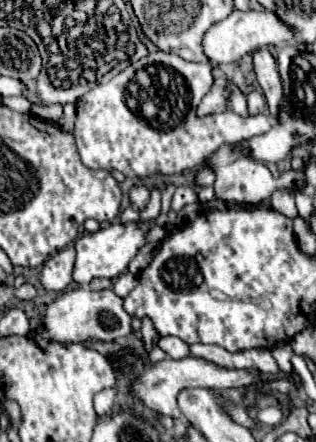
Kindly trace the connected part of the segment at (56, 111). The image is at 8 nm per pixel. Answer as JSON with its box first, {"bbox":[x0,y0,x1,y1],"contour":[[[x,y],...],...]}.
{"bbox":[32,104,63,123],"contour":[[[34,104],[32,106],[32,114],[40,116],[40,119],[48,122],[56,123],[63,113],[63,106],[61,104],[54,104],[54,106],[42,106],[42,104]]]}

